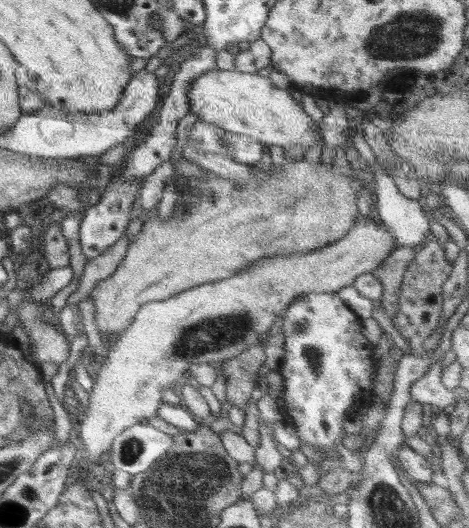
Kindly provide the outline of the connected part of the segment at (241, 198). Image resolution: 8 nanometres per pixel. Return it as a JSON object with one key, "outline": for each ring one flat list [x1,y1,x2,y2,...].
{"outline":[[304,156,301,161,292,161,288,157,285,157,285,161,282,162,281,167,273,165,271,171,254,170,253,172,255,172,255,176,257,176,257,183,253,186,251,183,245,183,245,181,237,181,237,179,233,181,233,179,217,177,217,175,213,175,213,173,208,170,205,170,205,178,188,178,181,196,176,197,178,202,176,201,176,205,174,206,173,216,167,220,158,219,157,215,149,217,141,233,137,233,137,235,133,237,133,242,131,242,125,258,118,266,118,269,108,279,101,281,90,294,89,298,91,298,91,302,93,302,96,307,95,324,97,324,99,335,101,335,101,337,103,335,109,335,110,340,113,342,125,328,129,327,139,308,150,301,161,301,161,299,165,299,165,297,173,297,173,295,177,295,177,293,181,293,181,291,185,291,185,289,197,287,197,285,207,283,207,281,221,280,225,279,225,277,229,279,261,260,273,259,278,256,289,257,294,254,301,254,302,252,311,252,341,240,357,224,359,211,357,210,355,202,359,190,369,189,369,187,365,187,364,180,359,178,359,176,364,174,363,171,358,175,357,170,361,171,359,164,356,164,356,168,349,169,349,173,344,173,342,169,334,168,333,164,327,167,322,160,311,165,307,157]]}

